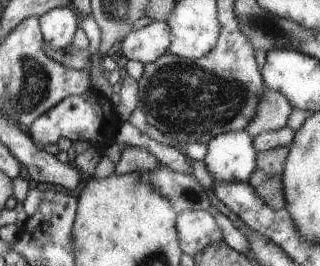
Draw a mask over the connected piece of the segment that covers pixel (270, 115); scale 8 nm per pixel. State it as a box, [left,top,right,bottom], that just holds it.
[244,88,292,138]

